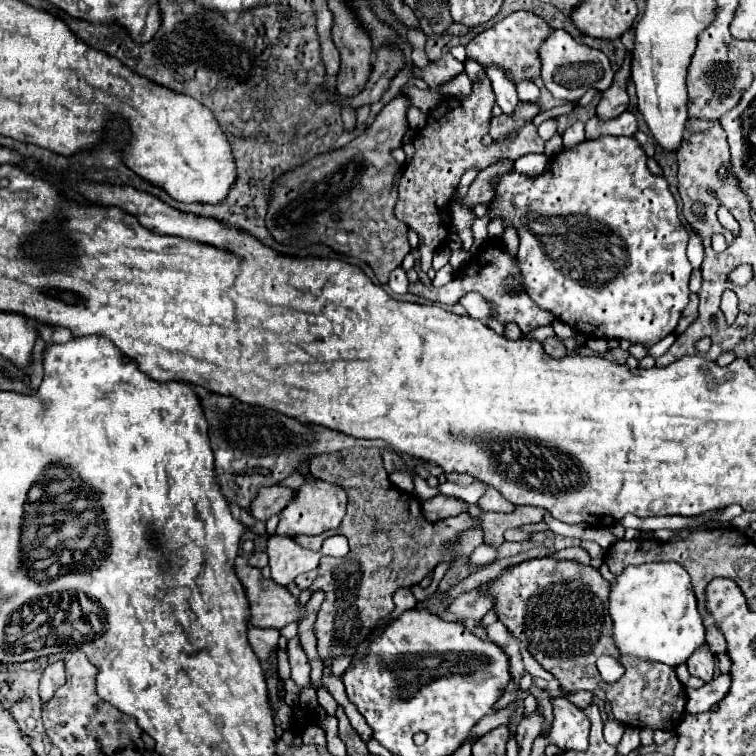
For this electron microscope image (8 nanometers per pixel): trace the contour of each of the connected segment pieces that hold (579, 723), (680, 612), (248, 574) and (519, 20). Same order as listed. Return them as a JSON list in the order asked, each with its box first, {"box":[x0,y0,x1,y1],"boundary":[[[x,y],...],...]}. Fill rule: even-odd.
[{"box":[548,698,590,752],"boundary":[[[552,698],[554,722],[548,734],[548,742],[556,744],[562,750],[578,750],[584,752],[588,748],[588,732],[590,720],[584,710],[576,708],[566,698]]]},{"box":[610,562,706,668],"boundary":[[[676,562],[630,566],[622,576],[616,576],[610,592],[610,616],[614,622],[614,642],[622,654],[676,668],[686,664],[686,660],[706,644],[706,628],[698,612],[690,576]]]},{"box":[236,566,304,628],"boundary":[[[236,566],[236,576],[240,584],[246,590],[246,598],[250,604],[250,616],[248,624],[258,626],[258,628],[284,628],[290,622],[300,622],[304,618],[304,608],[298,606],[298,600],[280,584],[274,584],[274,580],[264,578],[258,568],[252,566]]]},{"box":[466,12,550,82],"boundary":[[[514,12],[502,22],[498,22],[494,28],[486,30],[484,34],[476,36],[466,44],[466,52],[470,60],[476,60],[478,64],[498,64],[514,76],[514,82],[520,80],[534,80],[540,76],[540,60],[538,60],[538,44],[550,34],[550,26],[532,12]]]}]

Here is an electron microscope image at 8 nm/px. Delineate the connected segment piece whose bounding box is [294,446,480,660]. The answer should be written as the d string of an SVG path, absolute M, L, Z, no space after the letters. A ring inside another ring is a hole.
M354 446L354 448L332 452L332 454L316 454L310 458L310 472L318 480L338 484L340 488L344 488L344 492L348 496L348 508L346 508L344 522L336 530L324 532L320 536L302 536L302 534L294 536L294 540L302 548L308 548L308 550L320 550L322 542L334 534L342 534L350 542L350 552L344 558L330 558L330 556L320 558L320 566L318 566L320 572L318 572L316 580L312 582L312 586L308 588L310 594L314 594L316 590L322 590L326 594L322 608L318 612L318 620L316 620L316 636L318 636L320 658L332 660L336 656L336 654L332 654L334 646L358 648L360 640L366 640L370 636L374 622L382 620L384 616L388 616L394 610L392 594L398 588L412 588L412 586L420 584L422 578L428 572L432 572L436 568L436 564L442 562L442 556L452 552L452 546L458 542L462 532L480 528L480 518L470 516L470 514L460 514L460 516L454 516L454 518L448 518L448 520L442 520L436 524L428 524L422 516L418 498L398 490L388 480L388 472L384 470L378 448Z

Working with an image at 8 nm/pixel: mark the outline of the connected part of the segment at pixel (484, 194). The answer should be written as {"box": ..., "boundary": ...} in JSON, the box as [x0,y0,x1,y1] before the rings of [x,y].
{"box":[462,160,512,208],"boundary":[[[500,160],[500,164],[492,164],[492,168],[482,170],[476,180],[472,182],[468,194],[462,198],[462,204],[466,208],[474,208],[478,204],[488,204],[490,196],[494,196],[494,192],[490,192],[490,176],[494,176],[494,172],[498,172],[498,168],[512,168],[512,160]]]}

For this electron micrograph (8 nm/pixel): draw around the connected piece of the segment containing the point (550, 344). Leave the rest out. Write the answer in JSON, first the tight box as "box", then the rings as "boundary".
{"box":[542,338,566,358],"boundary":[[[546,338],[544,342],[542,342],[542,348],[544,348],[544,352],[548,354],[548,356],[552,356],[552,358],[562,358],[562,354],[566,354],[566,346],[564,346],[564,342],[560,340],[560,338]]]}

